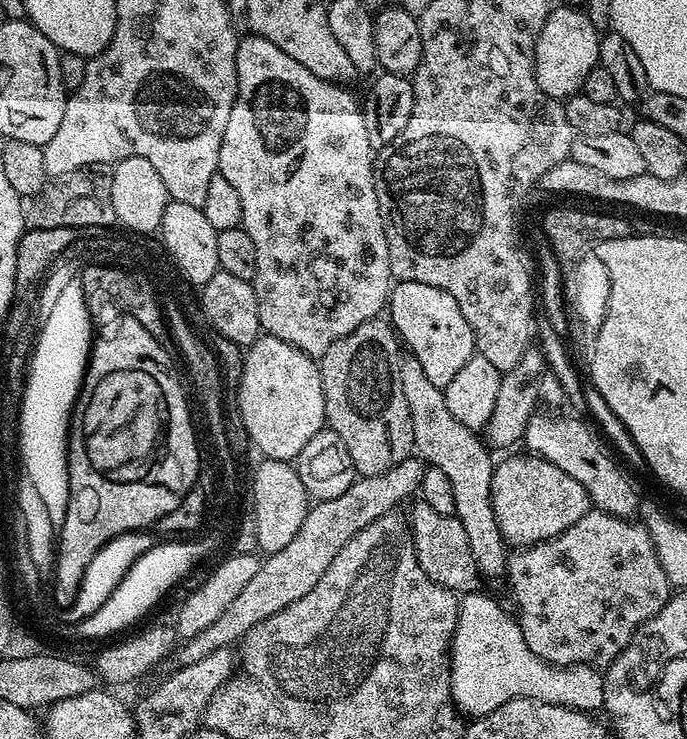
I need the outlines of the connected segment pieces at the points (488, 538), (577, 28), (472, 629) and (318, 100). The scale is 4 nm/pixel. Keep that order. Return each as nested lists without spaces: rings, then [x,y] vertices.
[[[407,355],[401,359],[399,378],[402,380],[402,392],[410,409],[415,451],[425,463],[442,470],[450,480],[454,493],[455,516],[466,531],[471,556],[479,566],[481,575],[487,579],[501,579],[507,573],[508,546],[492,508],[492,480],[496,462],[490,456],[487,443],[475,429],[462,425],[462,422],[450,414],[443,389],[434,386],[423,373],[422,364],[413,356]]]
[[[553,7],[550,15],[546,18],[546,26],[542,26],[542,34],[538,34],[536,43],[536,77],[538,86],[546,94],[561,102],[569,96],[575,96],[583,89],[586,82],[586,74],[598,67],[600,62],[600,37],[601,33],[590,22],[590,18],[579,8]]]
[[[484,590],[466,592],[459,597],[460,613],[456,623],[456,633],[452,639],[450,663],[452,665],[452,698],[461,713],[475,718],[485,716],[498,706],[518,698],[541,700],[547,704],[557,704],[567,708],[576,708],[579,712],[596,714],[604,707],[604,672],[593,668],[590,664],[571,664],[569,668],[557,668],[547,664],[530,646],[526,646],[526,638],[522,634],[517,617],[507,612],[494,597],[487,596]]]
[[[255,34],[245,35],[237,43],[236,69],[238,70],[238,94],[234,98],[234,110],[230,110],[230,122],[226,122],[226,134],[222,134],[222,146],[218,154],[218,162],[220,163],[218,175],[226,178],[226,182],[231,182],[234,190],[238,193],[238,199],[242,202],[242,226],[246,230],[246,234],[250,234],[250,239],[254,241],[254,255],[258,257],[254,287],[256,289],[260,327],[267,335],[274,338],[282,338],[282,342],[290,342],[290,346],[298,346],[298,350],[302,350],[306,355],[319,358],[326,354],[326,350],[330,350],[330,346],[334,346],[334,342],[346,338],[346,334],[350,334],[350,330],[358,330],[358,326],[362,326],[362,322],[377,319],[385,311],[388,297],[394,287],[394,277],[390,270],[390,250],[388,249],[386,230],[384,229],[384,215],[378,206],[378,194],[376,193],[374,149],[370,146],[370,137],[366,135],[364,110],[358,96],[356,100],[355,94],[351,92],[351,87],[342,84],[333,84],[330,80],[323,80],[314,74],[310,74],[310,70],[306,70],[306,66],[298,66],[298,62],[294,62],[294,58],[290,58],[290,54],[282,54],[282,50],[278,50],[278,46],[274,46],[274,42],[270,42],[266,38]]]

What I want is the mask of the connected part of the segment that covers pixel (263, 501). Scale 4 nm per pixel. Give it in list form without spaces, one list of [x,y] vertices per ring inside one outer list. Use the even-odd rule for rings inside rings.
[[[265,459],[260,463],[264,464],[258,465],[256,473],[250,477],[250,492],[252,496],[256,495],[256,509],[252,516],[256,519],[254,531],[259,551],[269,554],[282,550],[293,541],[294,534],[298,533],[298,528],[307,516],[310,504],[304,497],[302,478],[298,478],[295,467],[289,461]]]

